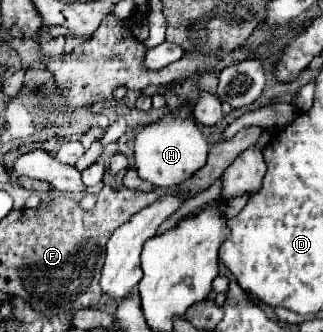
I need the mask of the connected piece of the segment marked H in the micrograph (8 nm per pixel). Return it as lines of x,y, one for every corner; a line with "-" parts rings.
182,105
176,113
162,117
158,123
144,127
134,141
134,167
140,179
154,187
172,187
190,179
198,169
204,167
208,157
208,141
194,123
192,113
184,115
188,105

